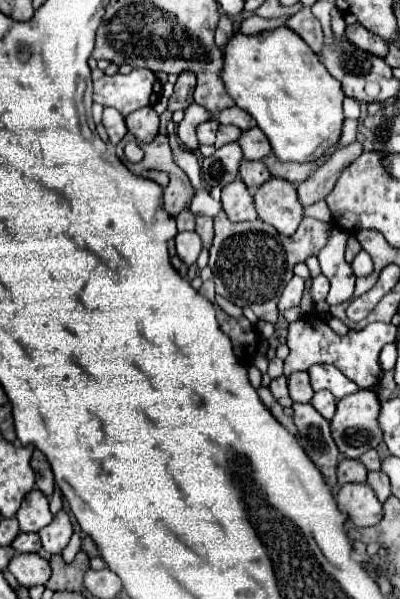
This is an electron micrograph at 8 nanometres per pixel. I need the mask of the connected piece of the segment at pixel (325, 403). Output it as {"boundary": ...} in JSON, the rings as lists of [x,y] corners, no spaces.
{"boundary":[[[317,391],[315,397],[311,399],[311,405],[313,405],[327,421],[333,419],[333,415],[335,415],[335,397],[333,397],[331,393],[327,393],[327,391]]]}

